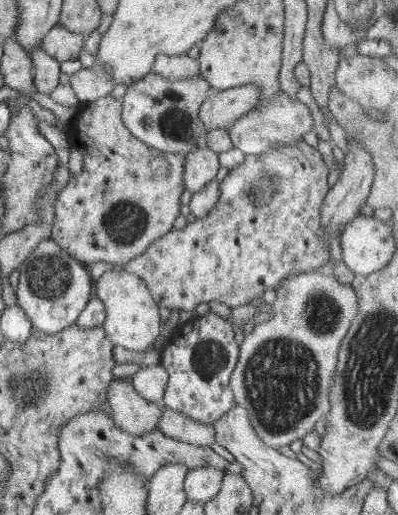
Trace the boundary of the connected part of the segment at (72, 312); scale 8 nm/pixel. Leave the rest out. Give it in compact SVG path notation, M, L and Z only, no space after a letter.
M42 240L19 267L17 305L25 312L35 330L56 334L72 326L86 308L90 298L88 267L73 258L55 240Z

